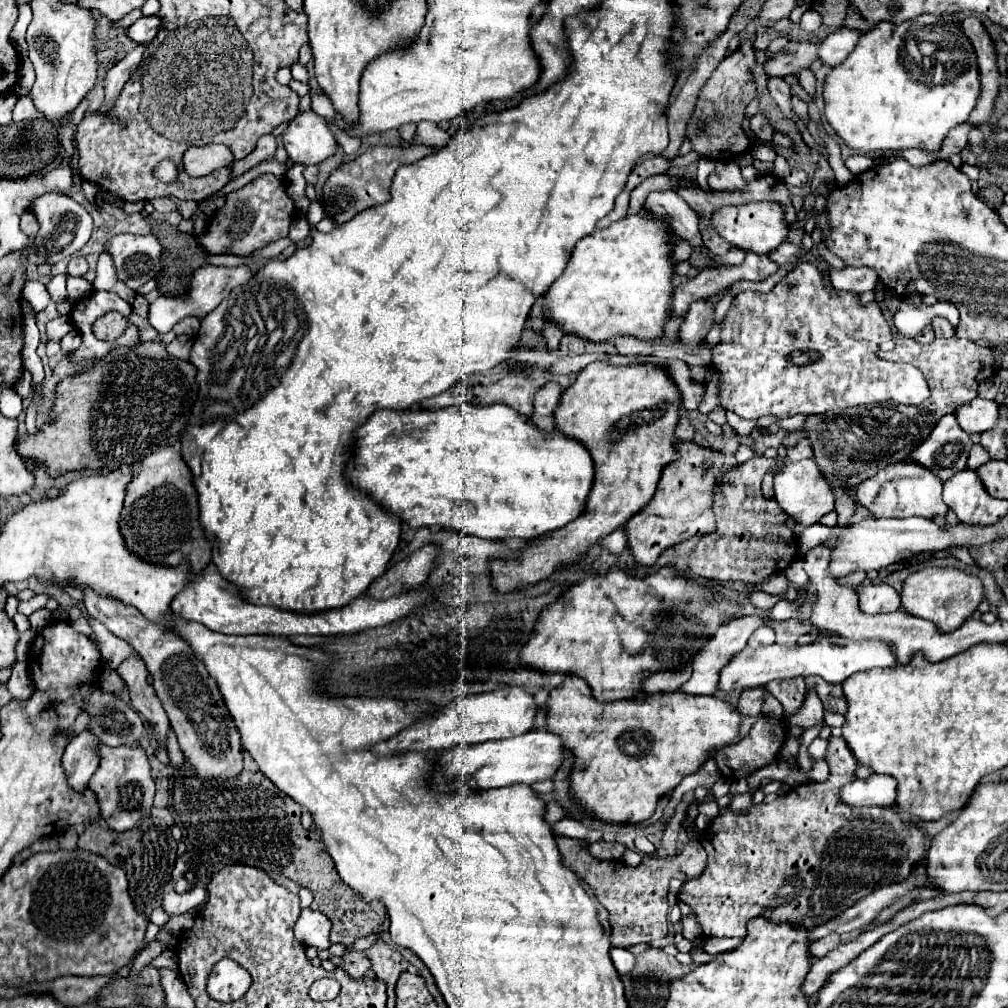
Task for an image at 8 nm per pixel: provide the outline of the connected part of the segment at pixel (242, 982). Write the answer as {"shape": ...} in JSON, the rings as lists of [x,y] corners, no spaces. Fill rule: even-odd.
{"shape":[[[221,960],[215,964],[209,976],[209,996],[219,1002],[239,1000],[251,986],[251,976],[233,960]]]}

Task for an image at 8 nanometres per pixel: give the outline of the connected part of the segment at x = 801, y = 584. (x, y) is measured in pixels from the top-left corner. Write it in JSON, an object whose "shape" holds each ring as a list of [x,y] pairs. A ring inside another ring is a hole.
{"shape":[[[802,558],[795,560],[790,567],[787,567],[786,570],[783,570],[783,574],[787,576],[789,582],[797,589],[802,590],[805,588],[805,584],[809,581],[804,568],[804,562]]]}

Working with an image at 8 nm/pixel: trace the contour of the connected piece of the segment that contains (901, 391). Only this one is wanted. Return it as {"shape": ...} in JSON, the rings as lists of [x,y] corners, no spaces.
{"shape":[[[801,262],[797,264],[795,270],[791,270],[771,292],[763,294],[763,292],[741,292],[735,296],[725,320],[723,320],[723,332],[721,332],[721,342],[719,346],[715,346],[713,350],[713,368],[719,374],[719,382],[721,382],[721,406],[739,414],[741,418],[749,418],[749,420],[759,420],[761,416],[773,414],[777,418],[789,418],[795,414],[825,414],[829,410],[843,410],[843,408],[851,408],[851,406],[863,406],[863,404],[881,404],[881,402],[897,402],[897,404],[907,404],[907,406],[919,406],[929,398],[929,388],[927,382],[921,374],[921,370],[917,370],[911,364],[895,364],[895,362],[885,362],[877,356],[879,344],[885,340],[893,338],[891,326],[885,320],[881,306],[877,302],[869,302],[869,304],[861,304],[859,294],[855,292],[847,292],[847,290],[835,290],[835,294],[827,292],[825,286],[825,278],[827,274],[811,264],[811,262]]]}

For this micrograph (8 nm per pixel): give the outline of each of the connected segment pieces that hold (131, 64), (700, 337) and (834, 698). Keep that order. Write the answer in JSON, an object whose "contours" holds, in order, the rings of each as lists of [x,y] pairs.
{"contours":[[[[139,44],[133,52],[129,52],[117,66],[113,66],[105,78],[105,104],[99,108],[99,112],[107,112],[113,104],[113,100],[119,96],[123,84],[131,78],[133,72],[137,72],[141,60],[143,60],[145,44]]],[[[709,298],[697,300],[695,304],[691,304],[691,308],[685,314],[685,320],[681,324],[681,330],[679,330],[681,342],[685,342],[689,346],[703,344],[713,322],[715,322],[715,306],[709,302]]],[[[819,676],[805,678],[805,684],[807,684],[809,690],[813,690],[819,696],[819,700],[825,706],[825,710],[839,712],[839,714],[847,714],[847,700],[843,696],[841,684],[823,682],[823,678],[819,678]]]]}

